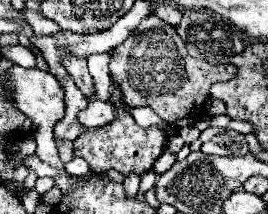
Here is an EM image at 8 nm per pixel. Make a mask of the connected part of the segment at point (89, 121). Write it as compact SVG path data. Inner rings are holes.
M92 100L88 108L80 114L80 124L84 128L102 128L114 120L116 120L114 106L110 102L100 102L100 100Z

